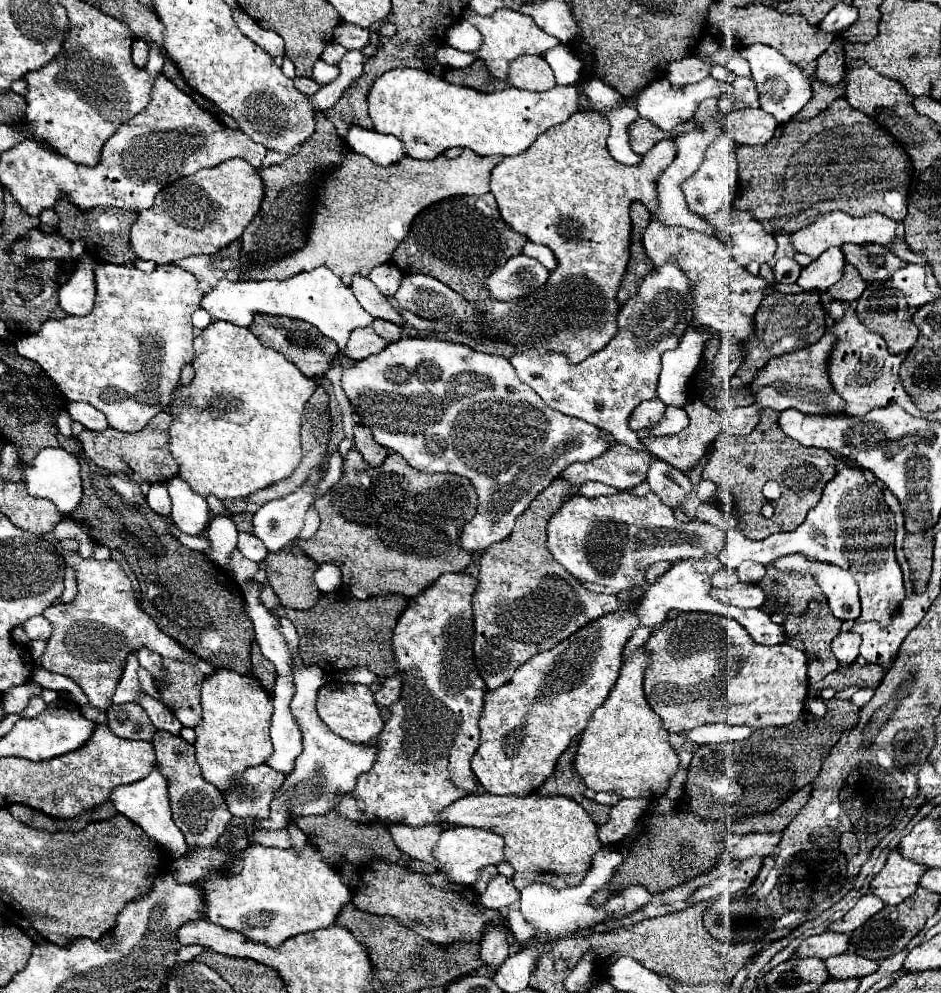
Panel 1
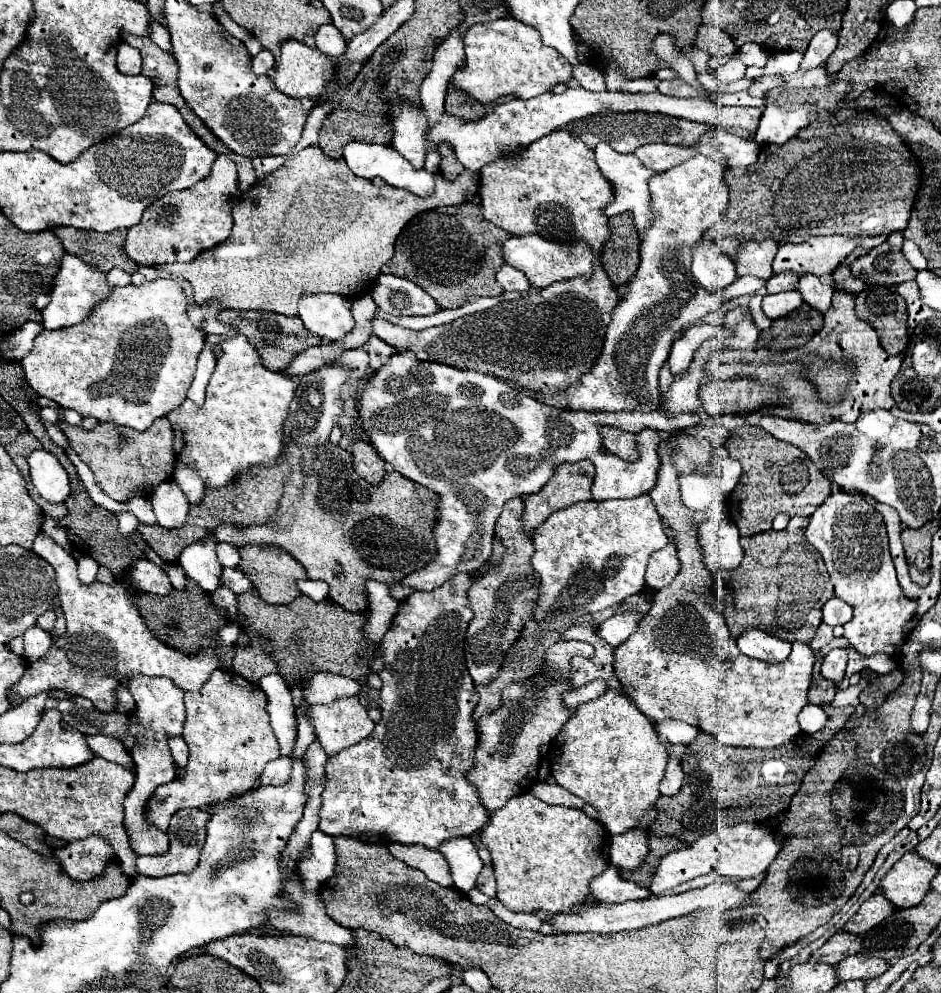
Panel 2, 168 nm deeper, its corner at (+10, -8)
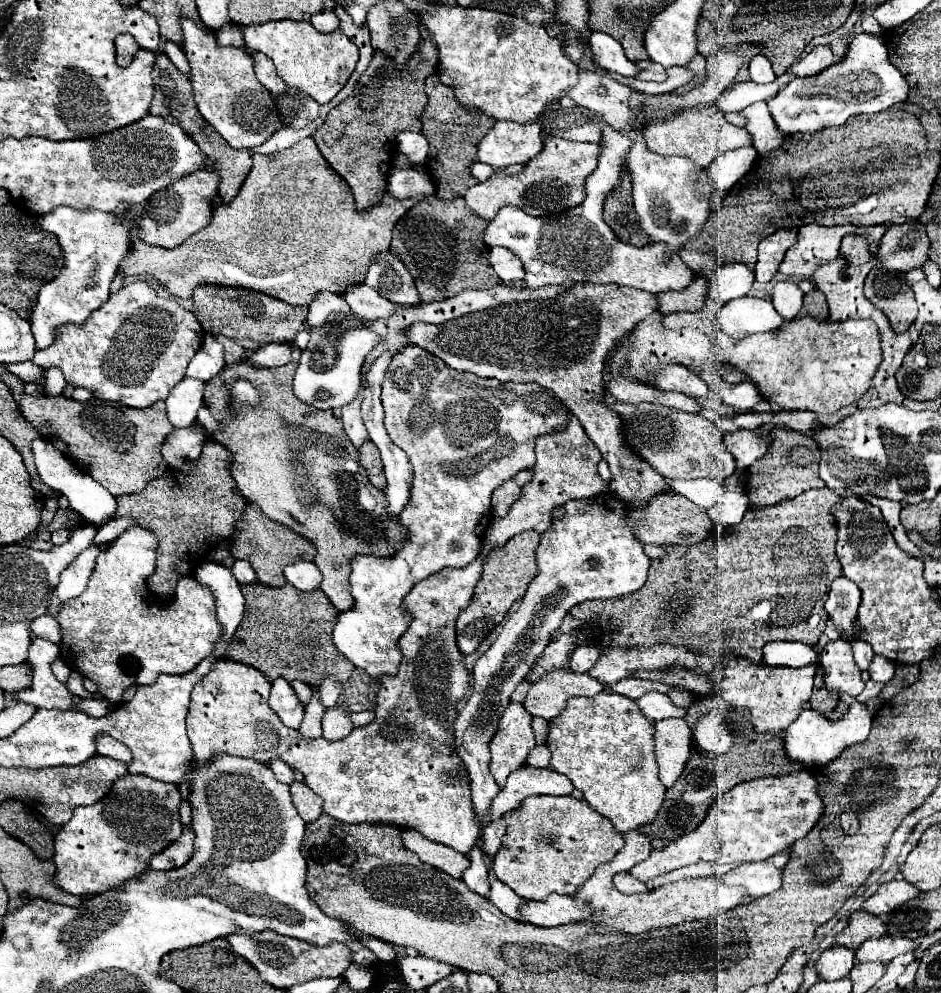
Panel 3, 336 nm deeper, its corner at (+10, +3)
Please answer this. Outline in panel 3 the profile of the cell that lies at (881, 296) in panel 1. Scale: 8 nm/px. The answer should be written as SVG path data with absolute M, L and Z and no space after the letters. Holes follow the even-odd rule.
M875 266L865 278L865 296L889 318L893 330L903 334L917 316L917 302L905 278L889 268Z

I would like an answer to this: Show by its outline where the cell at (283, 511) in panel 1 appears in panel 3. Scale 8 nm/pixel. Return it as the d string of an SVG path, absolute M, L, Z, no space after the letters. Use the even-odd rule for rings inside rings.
M329 316L329 320L319 326L319 328L311 328L311 340L307 344L307 348L301 352L299 358L299 368L295 372L293 378L293 390L295 396L319 410L329 410L329 408L337 408L337 406L345 406L349 404L361 386L361 370L363 370L363 362L367 358L367 354L381 342L381 338L365 328L361 322L355 322L353 318L341 318L341 316Z

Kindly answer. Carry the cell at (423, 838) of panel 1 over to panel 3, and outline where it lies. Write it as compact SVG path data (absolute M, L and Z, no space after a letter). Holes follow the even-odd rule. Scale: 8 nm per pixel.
M403 830L401 840L403 840L405 848L413 850L425 864L431 864L431 866L447 872L453 878L461 878L463 872L471 864L467 856L461 856L457 850L453 850L445 844L431 842L417 830Z

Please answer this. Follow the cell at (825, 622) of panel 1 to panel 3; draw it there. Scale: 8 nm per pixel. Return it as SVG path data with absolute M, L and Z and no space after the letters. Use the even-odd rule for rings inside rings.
M817 666L817 674L815 674L815 688L813 688L813 694L811 694L811 708L817 710L819 714L823 716L829 716L835 706L837 706L837 700L839 696L835 692L829 692L823 684L823 674L821 674L821 668Z

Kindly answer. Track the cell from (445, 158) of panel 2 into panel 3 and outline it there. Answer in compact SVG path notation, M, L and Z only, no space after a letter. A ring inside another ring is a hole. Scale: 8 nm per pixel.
M433 74L425 80L425 92L429 96L429 102L421 114L423 130L421 134L429 140L429 156L423 164L431 180L437 186L437 196L443 200L455 200L465 196L465 192L479 184L471 176L471 164L477 162L477 144L481 142L481 136L493 128L493 120L489 116L483 116L481 112L471 112L465 106L461 106L453 94L451 88L441 84L439 76Z

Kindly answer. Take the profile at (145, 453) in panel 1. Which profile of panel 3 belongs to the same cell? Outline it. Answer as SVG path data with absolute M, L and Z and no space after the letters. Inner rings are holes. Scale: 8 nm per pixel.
M23 394L17 404L21 416L25 416L25 420L43 436L43 440L49 440L53 446L61 448L65 458L77 464L113 496L141 492L147 482L163 476L167 470L167 462L161 456L161 444L173 426L165 416L163 400L149 408L137 410L97 398L77 402L63 394Z

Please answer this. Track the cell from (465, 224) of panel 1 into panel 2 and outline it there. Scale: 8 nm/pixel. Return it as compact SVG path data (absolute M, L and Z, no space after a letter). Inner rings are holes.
M477 203L439 207L417 215L401 231L395 243L395 255L381 267L381 273L391 273L417 283L441 309L457 309L479 297L503 293L495 281L495 273L503 265L501 243L505 243L507 237L511 237L507 231L493 227L481 215L481 205Z

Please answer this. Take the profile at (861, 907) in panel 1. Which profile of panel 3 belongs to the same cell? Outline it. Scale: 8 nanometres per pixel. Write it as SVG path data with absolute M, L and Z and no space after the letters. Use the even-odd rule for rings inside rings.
M891 880L891 882L881 884L879 890L863 902L863 910L879 916L879 914L899 908L903 902L917 898L919 894L921 892L917 888L913 888L913 884L909 884L907 880Z

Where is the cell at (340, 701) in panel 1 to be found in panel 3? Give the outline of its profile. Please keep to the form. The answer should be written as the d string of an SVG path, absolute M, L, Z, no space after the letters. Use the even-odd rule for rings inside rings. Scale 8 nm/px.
M345 704L331 708L323 716L323 738L325 740L341 740L349 736L353 730L353 722L349 718L349 710Z

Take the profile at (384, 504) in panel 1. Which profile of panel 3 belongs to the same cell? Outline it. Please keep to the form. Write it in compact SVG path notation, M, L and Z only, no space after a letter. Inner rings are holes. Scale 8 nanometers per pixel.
M291 344L291 350L293 352L289 364L281 368L253 368L245 362L227 364L213 380L205 382L205 406L217 416L217 420L221 420L221 430L213 432L213 438L231 452L229 470L245 500L257 504L271 520L289 526L291 530L315 544L315 562L323 574L321 590L337 610L349 610L353 604L347 582L351 570L349 558L353 558L355 554L373 554L383 558L393 556L395 550L401 546L405 528L401 528L397 516L393 518L385 512L385 494L367 480L365 468L361 468L359 458L355 456L355 446L345 436L341 420L335 418L331 410L317 410L295 398L291 382L297 370L301 350L297 344ZM239 378L253 382L255 388L261 392L259 406L245 410L231 408L229 386Z

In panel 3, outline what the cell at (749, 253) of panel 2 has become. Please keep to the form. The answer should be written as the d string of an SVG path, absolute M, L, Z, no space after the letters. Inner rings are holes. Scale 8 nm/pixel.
M777 230L773 236L761 240L759 260L755 266L755 280L771 282L771 278L779 272L779 264L785 258L785 252L795 242L797 242L797 230Z

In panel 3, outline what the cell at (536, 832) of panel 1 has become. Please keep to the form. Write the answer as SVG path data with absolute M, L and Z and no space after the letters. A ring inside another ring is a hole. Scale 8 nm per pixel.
M531 796L517 810L507 812L505 820L507 834L493 858L493 872L525 900L543 900L551 892L573 894L625 842L605 816L573 796Z

